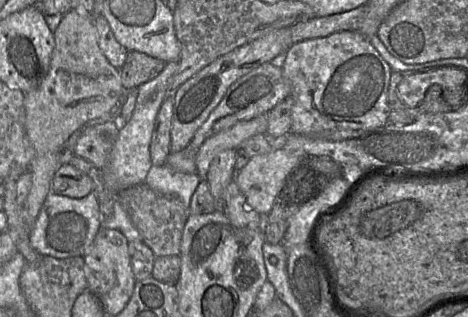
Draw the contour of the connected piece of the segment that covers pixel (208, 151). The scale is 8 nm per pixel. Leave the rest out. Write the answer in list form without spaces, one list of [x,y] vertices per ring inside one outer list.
[[[262,114],[249,121],[240,121],[205,140],[196,153],[195,174],[201,180],[206,180],[209,166],[219,152],[226,149],[236,150],[246,139],[257,134],[266,134],[267,125],[267,114]]]

